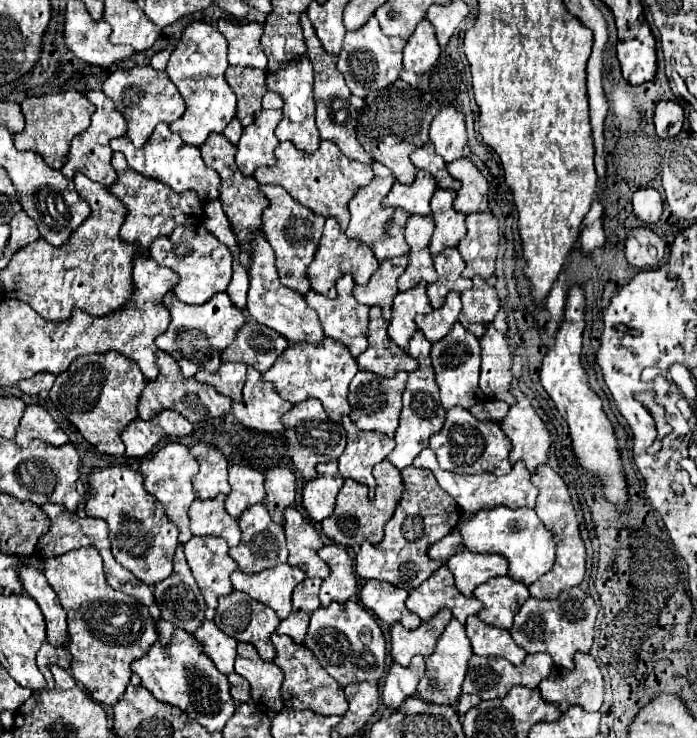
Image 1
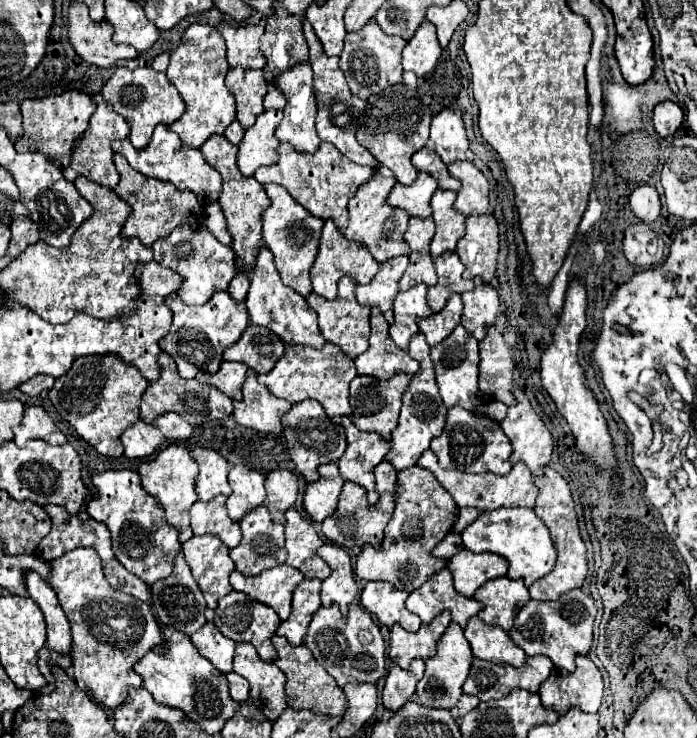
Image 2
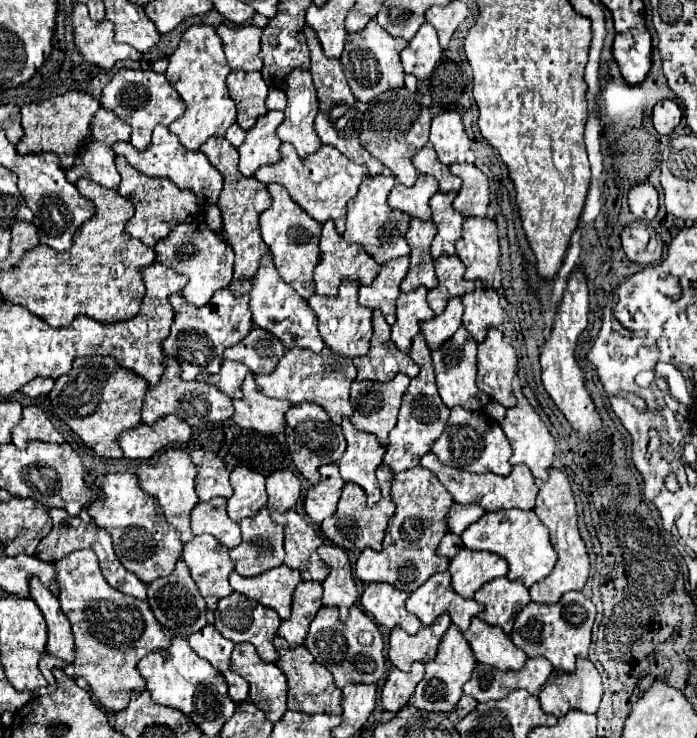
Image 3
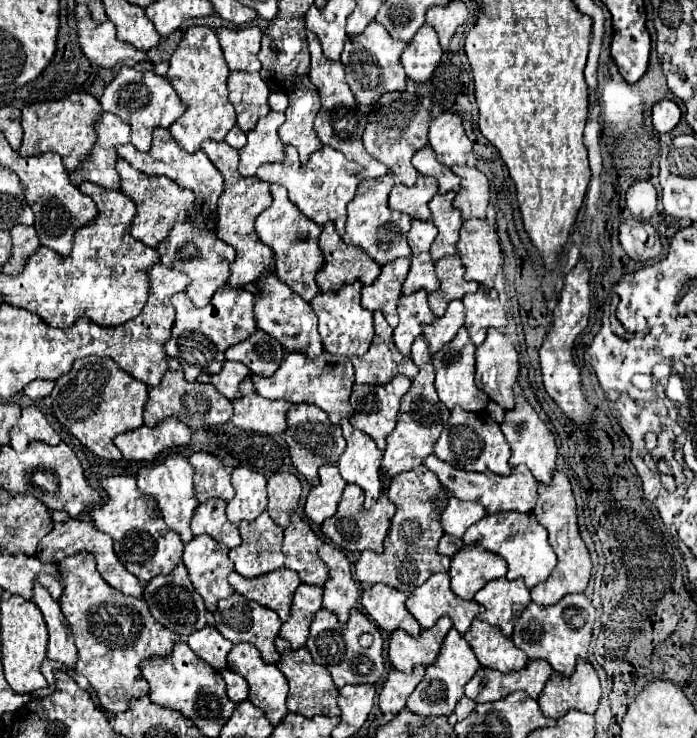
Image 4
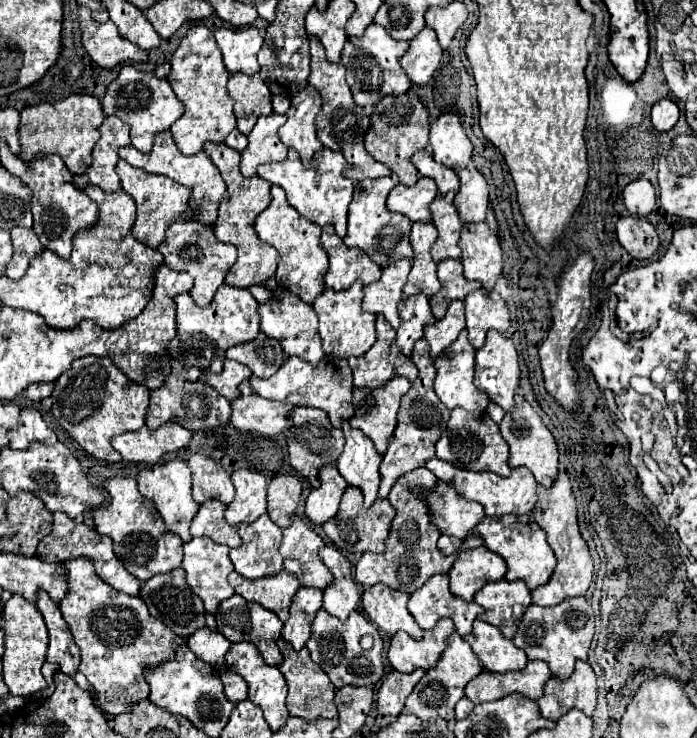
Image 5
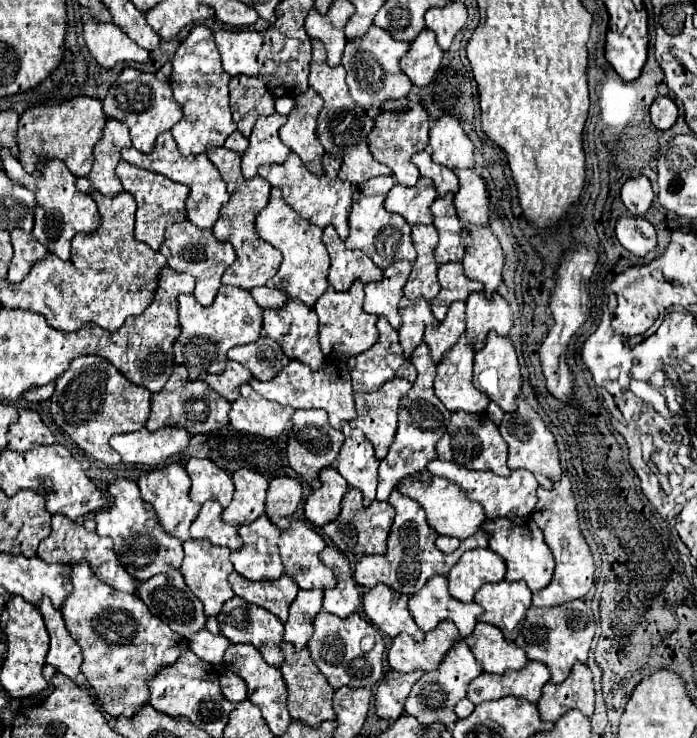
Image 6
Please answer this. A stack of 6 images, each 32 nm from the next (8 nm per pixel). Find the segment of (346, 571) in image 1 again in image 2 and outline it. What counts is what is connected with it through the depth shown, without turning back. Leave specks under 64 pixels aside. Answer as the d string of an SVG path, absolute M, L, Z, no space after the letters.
M324 544L322 548L318 548L318 554L332 570L332 574L322 582L322 606L338 604L346 610L346 606L352 604L358 596L358 584L350 556L338 544Z

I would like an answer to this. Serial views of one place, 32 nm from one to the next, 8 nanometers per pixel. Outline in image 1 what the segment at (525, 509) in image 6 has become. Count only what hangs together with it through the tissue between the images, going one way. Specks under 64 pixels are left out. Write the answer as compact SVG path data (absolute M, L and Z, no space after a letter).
M426 448L416 456L414 466L432 470L438 484L440 484L440 488L444 492L448 492L464 512L478 512L482 508L492 508L492 506L508 506L508 508L526 506L526 508L534 508L534 500L538 496L538 488L532 484L528 468L520 462L516 462L512 466L512 470L504 476L496 476L496 474L452 474L452 472L444 472L440 466L436 466L434 452L430 448Z

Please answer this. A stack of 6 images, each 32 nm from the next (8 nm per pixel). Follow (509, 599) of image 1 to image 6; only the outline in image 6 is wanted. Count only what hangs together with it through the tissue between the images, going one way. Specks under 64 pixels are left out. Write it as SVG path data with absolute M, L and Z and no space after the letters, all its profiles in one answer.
M494 582L484 584L474 596L474 602L484 608L482 622L494 624L508 640L514 640L524 622L526 610L532 604L532 592L524 582Z

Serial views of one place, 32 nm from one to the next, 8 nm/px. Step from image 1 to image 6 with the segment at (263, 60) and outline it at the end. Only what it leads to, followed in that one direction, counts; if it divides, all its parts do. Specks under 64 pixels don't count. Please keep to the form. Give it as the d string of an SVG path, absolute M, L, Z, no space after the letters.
M218 30L214 32L216 46L222 54L224 70L230 76L256 76L260 66L256 54L262 48L262 34L256 30Z

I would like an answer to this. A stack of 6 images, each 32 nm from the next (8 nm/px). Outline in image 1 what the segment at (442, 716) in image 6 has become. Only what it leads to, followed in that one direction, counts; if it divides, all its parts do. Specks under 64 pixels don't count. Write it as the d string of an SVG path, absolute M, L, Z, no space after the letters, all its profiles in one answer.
M454 618L440 636L434 654L426 658L426 674L418 684L418 696L424 700L434 700L436 704L454 704L460 698L460 686L466 676L470 656L472 656L472 646L466 636L466 626Z

